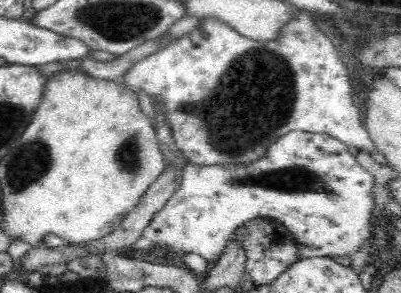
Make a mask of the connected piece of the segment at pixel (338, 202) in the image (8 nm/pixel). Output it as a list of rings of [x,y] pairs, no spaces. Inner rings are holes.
[[[292,130],[268,146],[263,158],[243,164],[196,165],[188,161],[183,167],[181,184],[166,206],[155,214],[142,238],[120,254],[139,259],[152,246],[168,248],[178,255],[198,253],[214,264],[236,230],[255,218],[273,218],[292,233],[301,260],[314,257],[351,257],[373,236],[370,228],[375,209],[374,176],[348,152],[348,146],[327,133]]]

